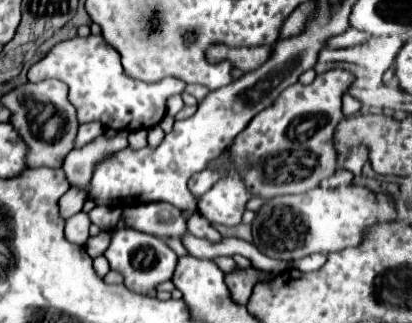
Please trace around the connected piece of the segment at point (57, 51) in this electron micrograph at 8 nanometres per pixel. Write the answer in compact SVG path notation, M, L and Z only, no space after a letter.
M101 35L75 37L57 43L41 61L31 65L27 79L39 83L43 79L59 79L69 85L69 101L77 109L77 121L99 121L107 129L135 131L155 127L167 111L167 99L175 93L183 93L185 83L175 77L165 77L157 83L145 83L123 73L119 53L105 43Z

